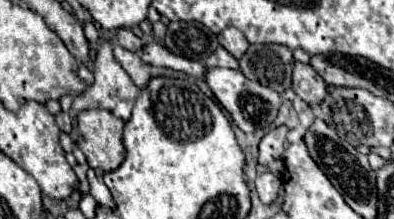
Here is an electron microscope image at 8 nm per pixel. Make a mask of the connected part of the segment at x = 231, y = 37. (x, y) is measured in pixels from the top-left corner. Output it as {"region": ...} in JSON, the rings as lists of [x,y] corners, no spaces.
{"region":[[[226,28],[224,32],[218,34],[220,46],[224,46],[234,58],[242,58],[242,54],[248,50],[250,42],[244,38],[244,34],[236,28]]]}

